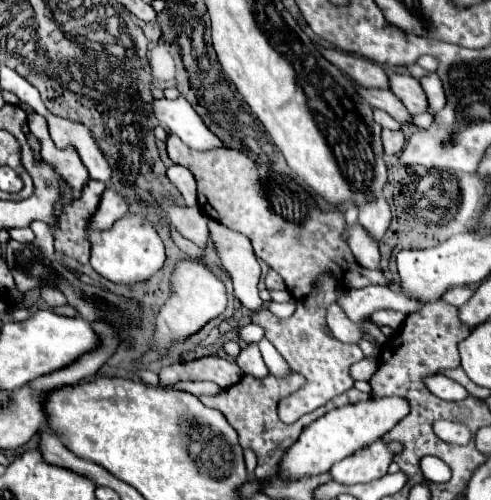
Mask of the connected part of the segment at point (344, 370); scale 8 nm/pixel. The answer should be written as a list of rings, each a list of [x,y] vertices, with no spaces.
[[[322,275],[322,279],[318,279],[318,283],[314,285],[314,291],[306,297],[306,301],[298,301],[298,309],[292,317],[278,319],[268,309],[260,309],[252,315],[254,323],[266,329],[266,339],[270,339],[270,343],[278,349],[286,363],[306,377],[302,389],[282,399],[278,405],[278,415],[284,423],[294,423],[298,417],[318,409],[320,405],[328,403],[332,397],[348,391],[354,385],[354,379],[350,377],[350,367],[356,361],[364,359],[360,347],[342,343],[338,339],[330,339],[324,331],[328,303],[332,305],[338,299],[338,295],[338,283],[330,275]]]

